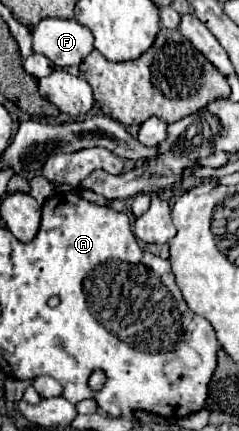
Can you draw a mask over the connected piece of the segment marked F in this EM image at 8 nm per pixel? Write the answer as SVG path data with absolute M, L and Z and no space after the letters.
M43 18L33 28L33 52L47 56L55 66L79 66L93 52L93 34L77 20Z

